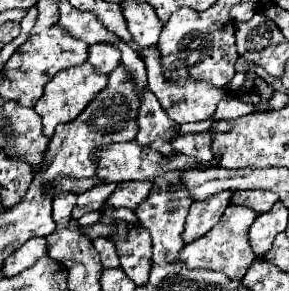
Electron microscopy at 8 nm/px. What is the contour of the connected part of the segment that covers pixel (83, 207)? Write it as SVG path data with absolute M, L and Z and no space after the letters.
M109 182L109 184L99 184L99 186L93 186L91 190L85 190L79 198L77 198L77 206L73 208L73 218L81 218L83 214L91 212L91 210L99 210L107 198L113 194L113 190L117 188L117 184Z

